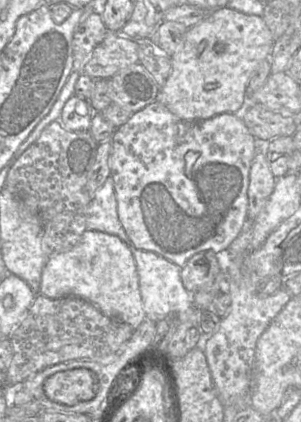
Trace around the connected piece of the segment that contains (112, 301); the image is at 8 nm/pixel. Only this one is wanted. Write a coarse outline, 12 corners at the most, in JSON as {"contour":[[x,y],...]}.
{"contour":[[86,230],[48,257],[39,294],[74,296],[135,330],[146,318],[134,256]]}

